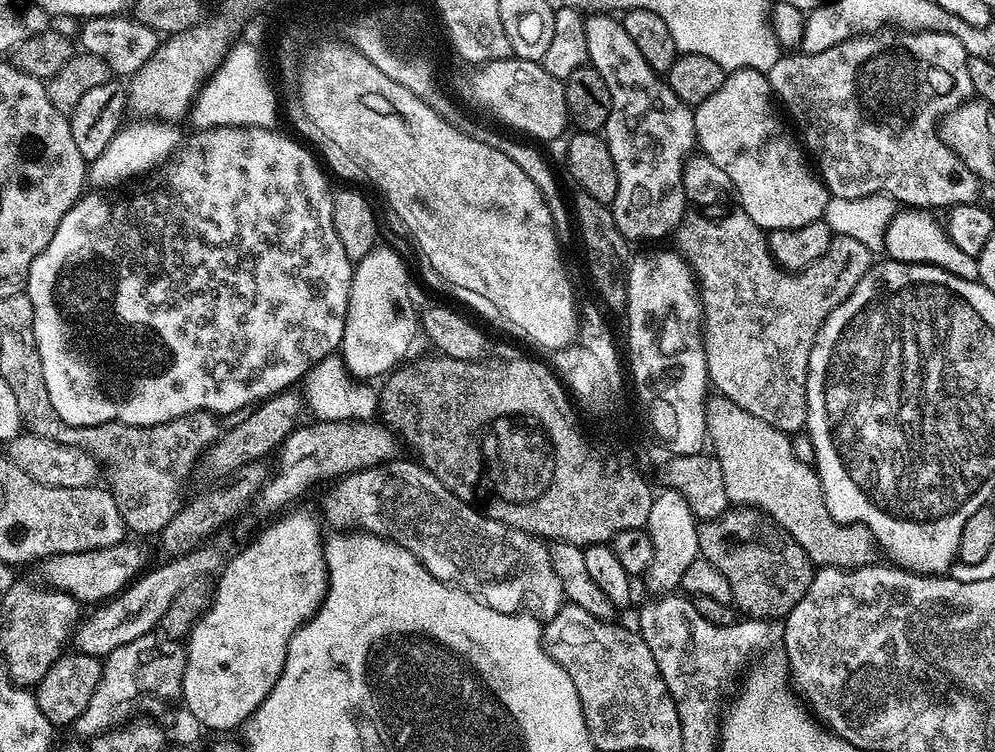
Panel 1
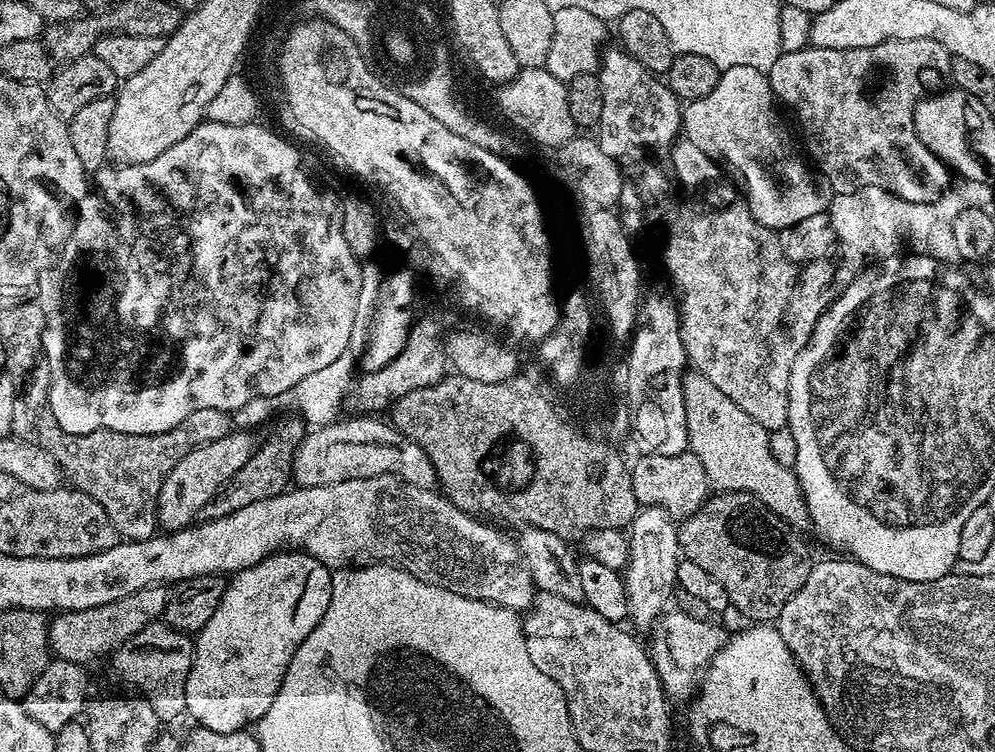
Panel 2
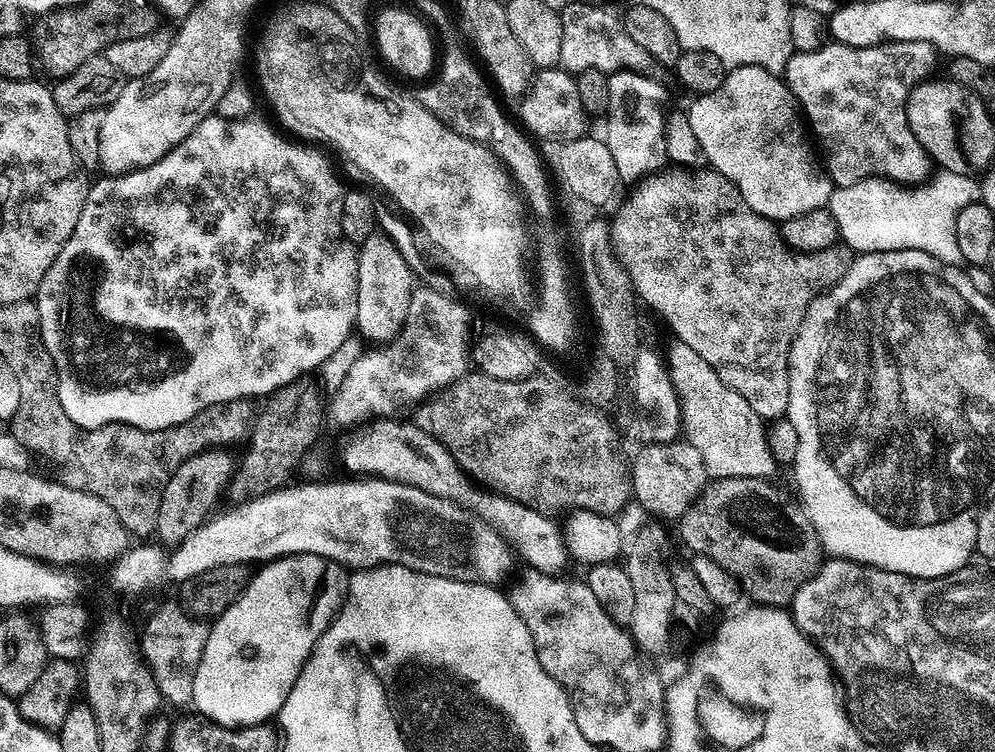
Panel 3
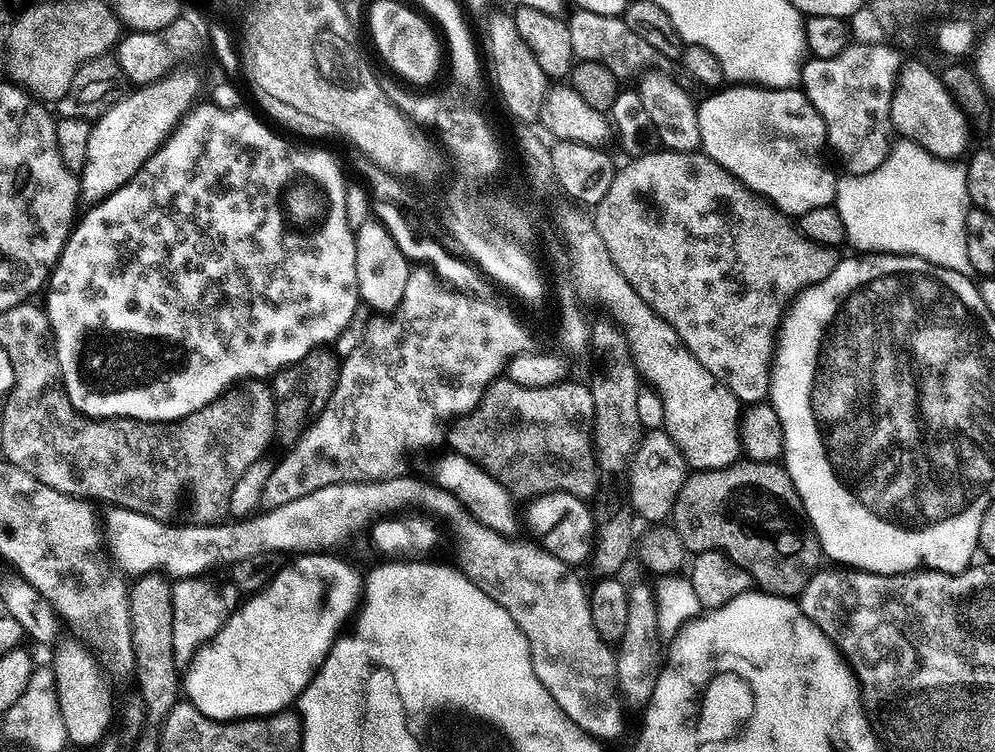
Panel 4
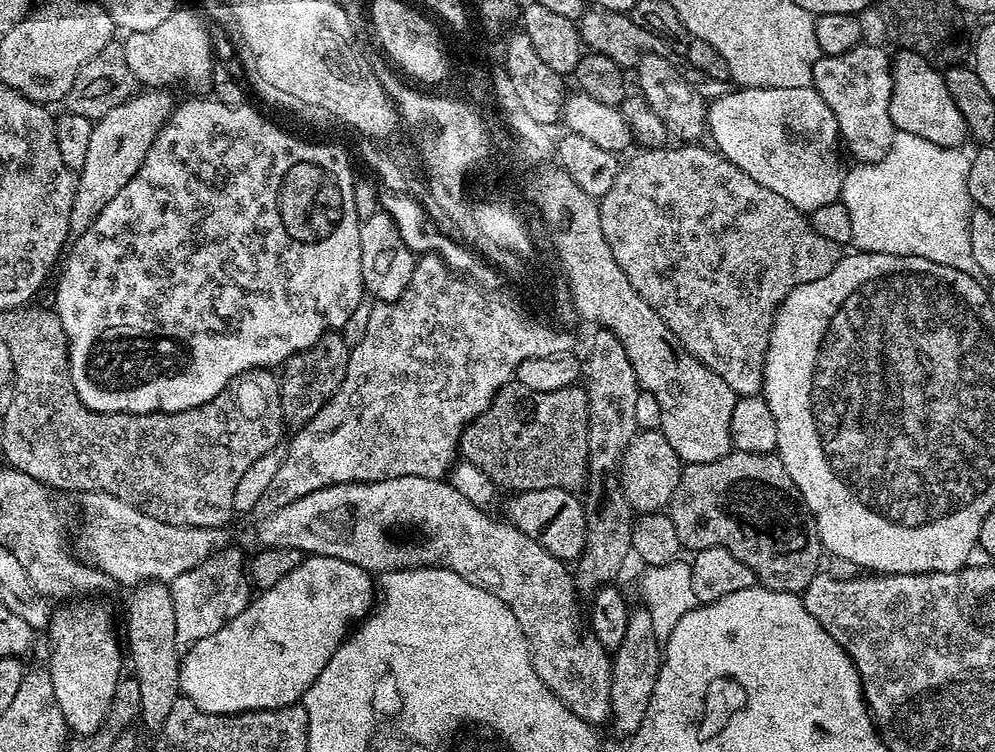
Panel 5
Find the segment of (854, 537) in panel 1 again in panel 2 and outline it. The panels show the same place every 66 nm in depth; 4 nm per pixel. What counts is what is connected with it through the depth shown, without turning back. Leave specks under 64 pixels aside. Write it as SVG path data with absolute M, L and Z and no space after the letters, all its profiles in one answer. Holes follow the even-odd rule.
M688 370L683 373L684 405L686 406L686 430L688 431L688 448L702 462L702 470L706 470L706 478L709 485L716 492L749 492L754 494L774 514L778 514L787 524L793 528L803 529L803 524L809 523L808 502L805 492L800 488L800 479L795 471L786 466L779 465L771 453L769 429L764 428L738 402L726 398L710 378L706 378L701 372Z

